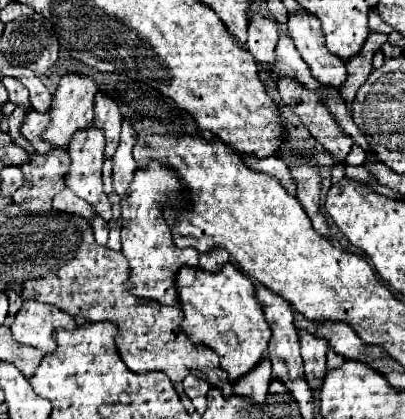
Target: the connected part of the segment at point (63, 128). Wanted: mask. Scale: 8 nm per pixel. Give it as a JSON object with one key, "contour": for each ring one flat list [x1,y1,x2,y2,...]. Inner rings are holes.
{"contour":[[67,72,61,76,57,92,53,96,53,104,51,104,51,122,47,126,47,130,43,132,43,138,47,142,51,142,57,148,65,148,73,136,73,132,81,130,81,128,89,128,93,124,93,96,97,92,97,84,85,76,85,74,77,74,77,72]]}

